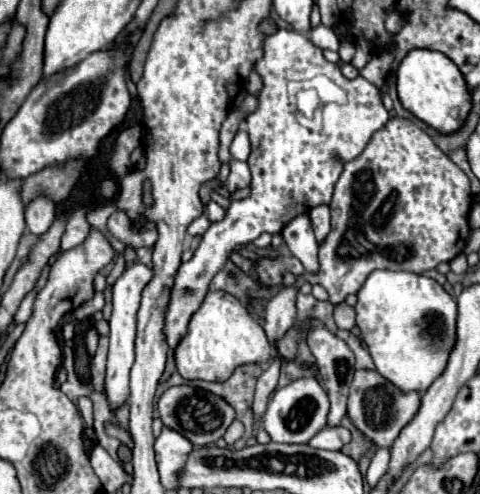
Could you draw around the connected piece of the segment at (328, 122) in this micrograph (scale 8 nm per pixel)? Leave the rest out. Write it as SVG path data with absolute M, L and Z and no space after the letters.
M277 29L277 33L263 41L263 55L255 61L253 69L261 77L263 87L257 93L257 109L245 119L251 141L247 159L251 169L251 195L233 201L225 219L207 229L193 259L179 267L165 317L169 361L163 381L171 375L175 345L187 333L187 323L203 303L209 281L225 265L231 251L255 241L261 233L277 235L297 215L319 205L329 205L335 183L343 171L339 159L357 159L373 133L389 121L379 89L363 77L345 79L339 65L329 63L305 33Z

